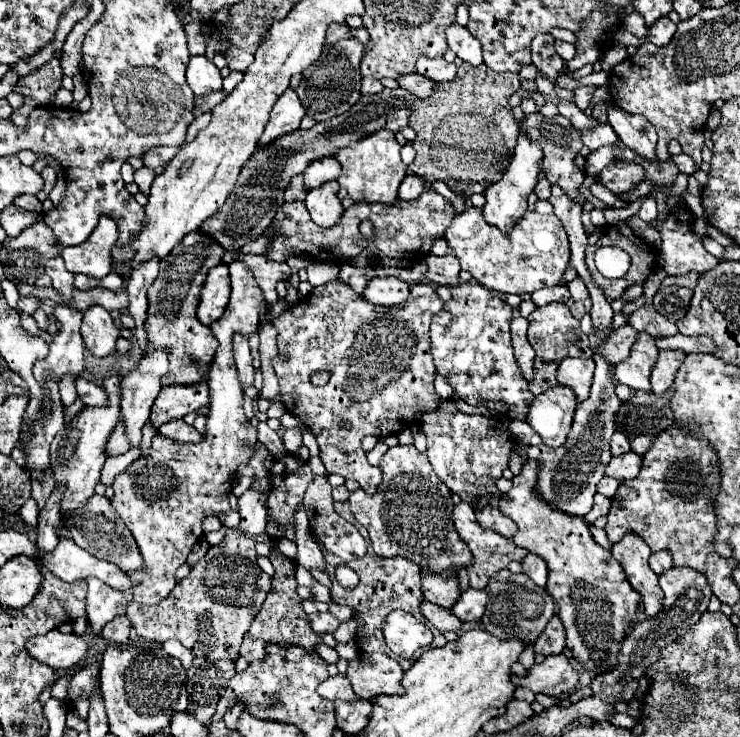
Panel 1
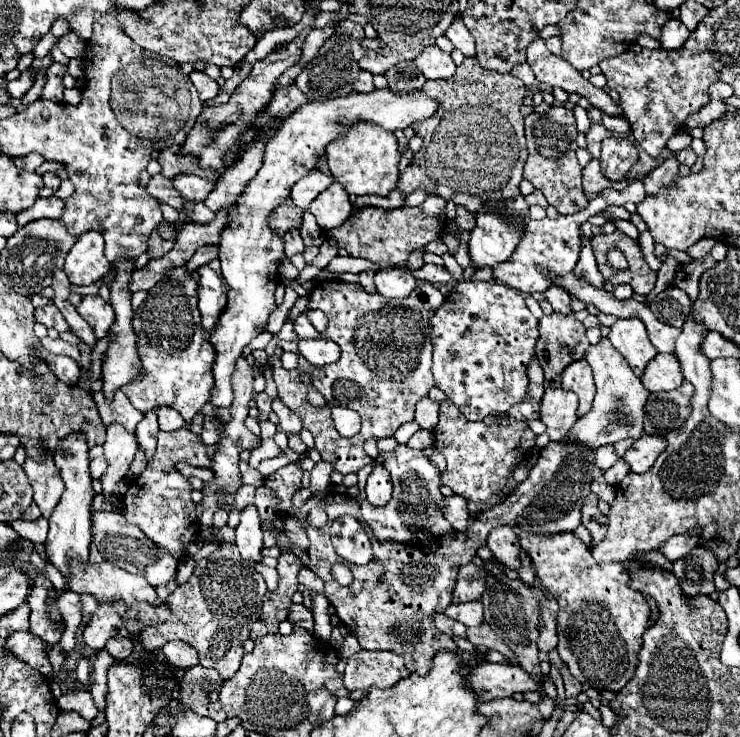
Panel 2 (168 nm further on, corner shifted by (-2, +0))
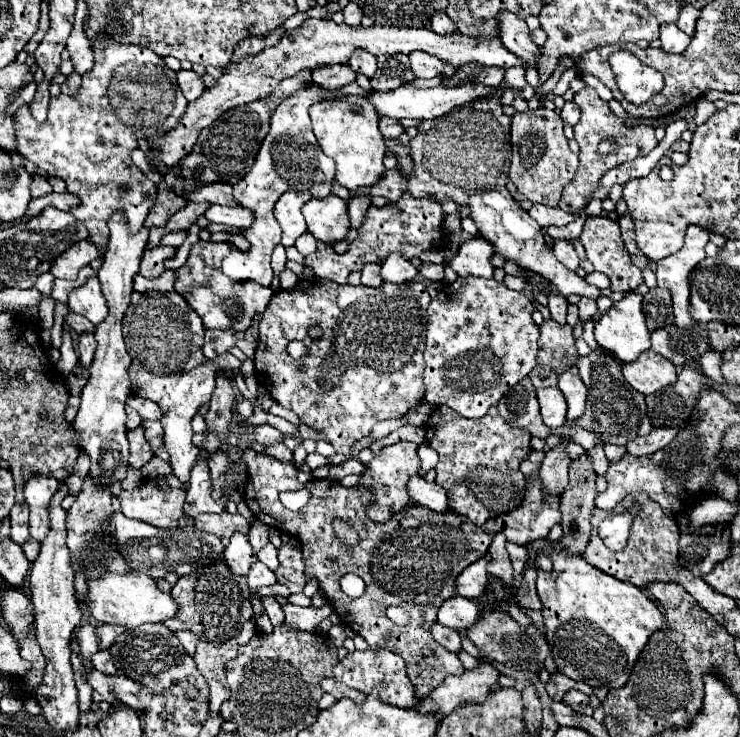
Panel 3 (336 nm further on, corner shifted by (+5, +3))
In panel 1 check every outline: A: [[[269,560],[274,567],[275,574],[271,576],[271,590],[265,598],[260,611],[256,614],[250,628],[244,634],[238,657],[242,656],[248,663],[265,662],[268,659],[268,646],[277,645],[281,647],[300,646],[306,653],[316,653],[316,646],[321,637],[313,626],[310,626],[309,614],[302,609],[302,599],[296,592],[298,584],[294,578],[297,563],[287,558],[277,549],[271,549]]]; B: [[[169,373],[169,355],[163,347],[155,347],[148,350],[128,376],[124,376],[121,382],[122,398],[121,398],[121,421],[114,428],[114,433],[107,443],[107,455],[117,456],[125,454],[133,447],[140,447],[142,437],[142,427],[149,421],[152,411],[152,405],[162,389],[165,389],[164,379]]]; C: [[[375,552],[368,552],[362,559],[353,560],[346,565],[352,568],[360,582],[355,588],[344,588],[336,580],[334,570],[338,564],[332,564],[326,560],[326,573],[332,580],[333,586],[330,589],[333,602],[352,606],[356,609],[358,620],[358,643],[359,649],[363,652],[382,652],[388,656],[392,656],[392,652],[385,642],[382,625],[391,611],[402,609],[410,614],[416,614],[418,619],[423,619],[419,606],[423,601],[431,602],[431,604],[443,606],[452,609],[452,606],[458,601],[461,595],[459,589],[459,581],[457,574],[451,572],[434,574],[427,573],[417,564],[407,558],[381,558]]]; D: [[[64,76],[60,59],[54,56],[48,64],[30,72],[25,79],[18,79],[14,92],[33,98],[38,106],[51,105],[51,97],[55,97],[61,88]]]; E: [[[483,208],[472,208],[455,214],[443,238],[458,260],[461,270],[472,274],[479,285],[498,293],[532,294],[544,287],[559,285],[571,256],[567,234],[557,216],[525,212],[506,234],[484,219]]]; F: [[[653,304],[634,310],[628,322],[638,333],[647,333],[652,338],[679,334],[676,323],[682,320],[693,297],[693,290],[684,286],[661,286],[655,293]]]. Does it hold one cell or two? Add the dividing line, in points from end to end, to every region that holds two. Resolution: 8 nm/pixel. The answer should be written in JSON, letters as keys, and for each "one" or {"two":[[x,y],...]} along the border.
{"A":"one","B":{"two":[[122,420],[125,422],[127,438],[132,447]]},"C":{"two":[[425,572],[420,575],[420,591],[423,600]]},"D":"one","E":"one","F":{"two":[[653,304],[663,316],[675,323]]}}

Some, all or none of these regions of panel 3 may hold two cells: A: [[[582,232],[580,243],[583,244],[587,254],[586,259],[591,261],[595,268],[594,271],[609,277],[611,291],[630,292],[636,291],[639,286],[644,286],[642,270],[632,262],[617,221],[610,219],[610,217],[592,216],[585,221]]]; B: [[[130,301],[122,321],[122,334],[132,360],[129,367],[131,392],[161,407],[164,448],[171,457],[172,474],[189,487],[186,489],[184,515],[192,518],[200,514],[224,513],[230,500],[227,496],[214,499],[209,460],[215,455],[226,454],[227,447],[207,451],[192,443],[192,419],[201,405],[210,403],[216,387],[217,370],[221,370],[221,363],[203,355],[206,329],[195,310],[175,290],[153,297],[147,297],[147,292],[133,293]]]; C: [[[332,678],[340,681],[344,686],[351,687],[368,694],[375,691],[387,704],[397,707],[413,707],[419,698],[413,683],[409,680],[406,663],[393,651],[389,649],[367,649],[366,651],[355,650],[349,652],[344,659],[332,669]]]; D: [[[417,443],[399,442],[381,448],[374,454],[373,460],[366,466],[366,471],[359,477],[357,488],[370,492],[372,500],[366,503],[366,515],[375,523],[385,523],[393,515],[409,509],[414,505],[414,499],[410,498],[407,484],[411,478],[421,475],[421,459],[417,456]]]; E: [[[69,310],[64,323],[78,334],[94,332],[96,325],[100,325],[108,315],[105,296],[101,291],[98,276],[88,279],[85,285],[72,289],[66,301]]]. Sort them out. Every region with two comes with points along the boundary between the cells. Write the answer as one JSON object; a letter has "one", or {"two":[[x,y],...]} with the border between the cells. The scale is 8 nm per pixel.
{"A":"one","B":{"two":[[200,448],[197,459],[189,471],[188,483]]},"C":"one","D":"one","E":{"two":[[71,312],[82,314],[95,326]]}}

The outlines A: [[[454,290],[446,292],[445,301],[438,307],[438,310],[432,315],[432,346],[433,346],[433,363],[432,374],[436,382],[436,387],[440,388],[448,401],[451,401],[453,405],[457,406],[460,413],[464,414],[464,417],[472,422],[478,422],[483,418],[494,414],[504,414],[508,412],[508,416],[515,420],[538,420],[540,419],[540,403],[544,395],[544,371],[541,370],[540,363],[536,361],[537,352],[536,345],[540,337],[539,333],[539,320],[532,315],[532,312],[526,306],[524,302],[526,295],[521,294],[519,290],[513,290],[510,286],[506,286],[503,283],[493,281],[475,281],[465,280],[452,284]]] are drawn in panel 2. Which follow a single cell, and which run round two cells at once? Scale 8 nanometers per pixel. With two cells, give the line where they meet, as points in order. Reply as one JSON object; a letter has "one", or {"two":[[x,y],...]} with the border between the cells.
{"A":{"two":[[535,360],[527,366],[528,385],[522,399],[508,411]]}}

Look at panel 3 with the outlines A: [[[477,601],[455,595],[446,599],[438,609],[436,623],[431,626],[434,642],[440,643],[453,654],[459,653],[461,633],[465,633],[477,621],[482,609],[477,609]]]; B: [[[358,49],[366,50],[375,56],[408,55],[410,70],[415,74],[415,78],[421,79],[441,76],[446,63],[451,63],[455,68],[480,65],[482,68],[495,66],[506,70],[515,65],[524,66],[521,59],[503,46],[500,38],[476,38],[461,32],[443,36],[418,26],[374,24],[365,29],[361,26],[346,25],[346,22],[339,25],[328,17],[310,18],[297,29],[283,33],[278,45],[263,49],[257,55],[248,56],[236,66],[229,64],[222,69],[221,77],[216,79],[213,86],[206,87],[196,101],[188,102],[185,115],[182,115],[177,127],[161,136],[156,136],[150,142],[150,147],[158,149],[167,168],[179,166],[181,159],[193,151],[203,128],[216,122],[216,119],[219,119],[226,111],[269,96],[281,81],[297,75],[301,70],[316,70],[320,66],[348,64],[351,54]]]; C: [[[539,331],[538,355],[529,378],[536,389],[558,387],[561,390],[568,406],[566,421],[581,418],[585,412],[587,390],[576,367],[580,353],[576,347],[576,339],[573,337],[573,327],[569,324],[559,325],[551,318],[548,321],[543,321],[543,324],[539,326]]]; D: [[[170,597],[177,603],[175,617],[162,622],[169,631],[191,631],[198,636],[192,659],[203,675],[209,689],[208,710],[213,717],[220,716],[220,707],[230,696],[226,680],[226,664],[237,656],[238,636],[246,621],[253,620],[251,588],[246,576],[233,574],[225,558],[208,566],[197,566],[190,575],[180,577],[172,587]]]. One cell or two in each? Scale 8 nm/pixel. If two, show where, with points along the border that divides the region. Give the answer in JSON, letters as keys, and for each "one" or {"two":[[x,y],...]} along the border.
{"A":{"two":[[436,622],[438,621],[442,625],[450,626],[460,633]]},"B":{"two":[[408,56],[413,50],[424,50],[432,54],[443,64]]},"C":{"two":[[575,366],[569,366],[557,378],[556,386]]},"D":"one"}

